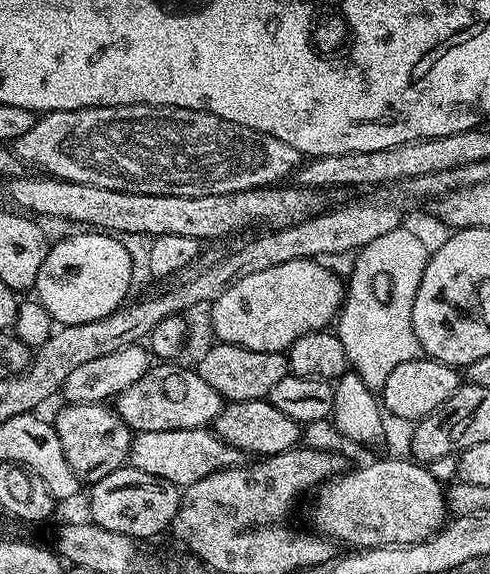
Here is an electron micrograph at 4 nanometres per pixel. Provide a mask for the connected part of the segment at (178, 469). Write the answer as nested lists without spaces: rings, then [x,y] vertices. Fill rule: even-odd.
[[[197,427],[189,431],[161,431],[160,433],[137,432],[130,440],[129,466],[140,469],[157,479],[174,483],[178,488],[185,489],[196,481],[204,481],[217,471],[229,467],[237,467],[240,453],[232,445],[219,439],[211,430]]]

